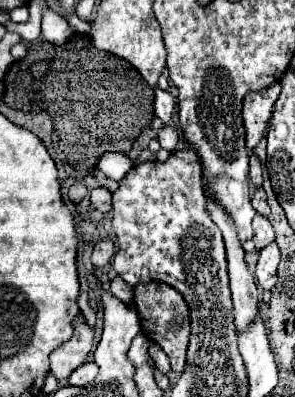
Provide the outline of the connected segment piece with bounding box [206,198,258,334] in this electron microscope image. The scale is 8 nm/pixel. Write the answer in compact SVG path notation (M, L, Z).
M206 198L206 208L208 208L214 224L224 234L230 290L232 290L232 302L234 302L234 324L236 324L236 332L244 334L256 320L256 312L258 312L256 280L244 262L244 250L242 250L242 244L238 242L236 230L232 228L232 220L228 220L226 212L222 208L218 208L210 198Z

